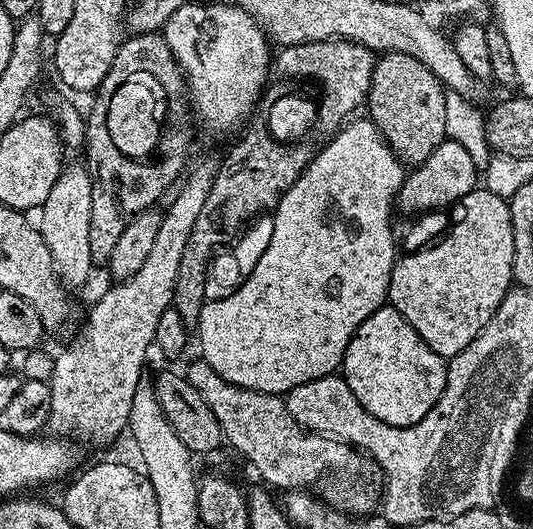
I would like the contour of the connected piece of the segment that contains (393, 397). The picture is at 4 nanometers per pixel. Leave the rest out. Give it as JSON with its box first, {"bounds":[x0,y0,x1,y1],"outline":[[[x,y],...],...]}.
{"bounds":[343,304,446,426],"outline":[[[386,304],[367,316],[353,333],[347,344],[343,377],[351,392],[355,392],[355,400],[371,416],[388,426],[413,426],[439,400],[445,387],[446,369],[446,359],[440,358],[407,320]]]}

